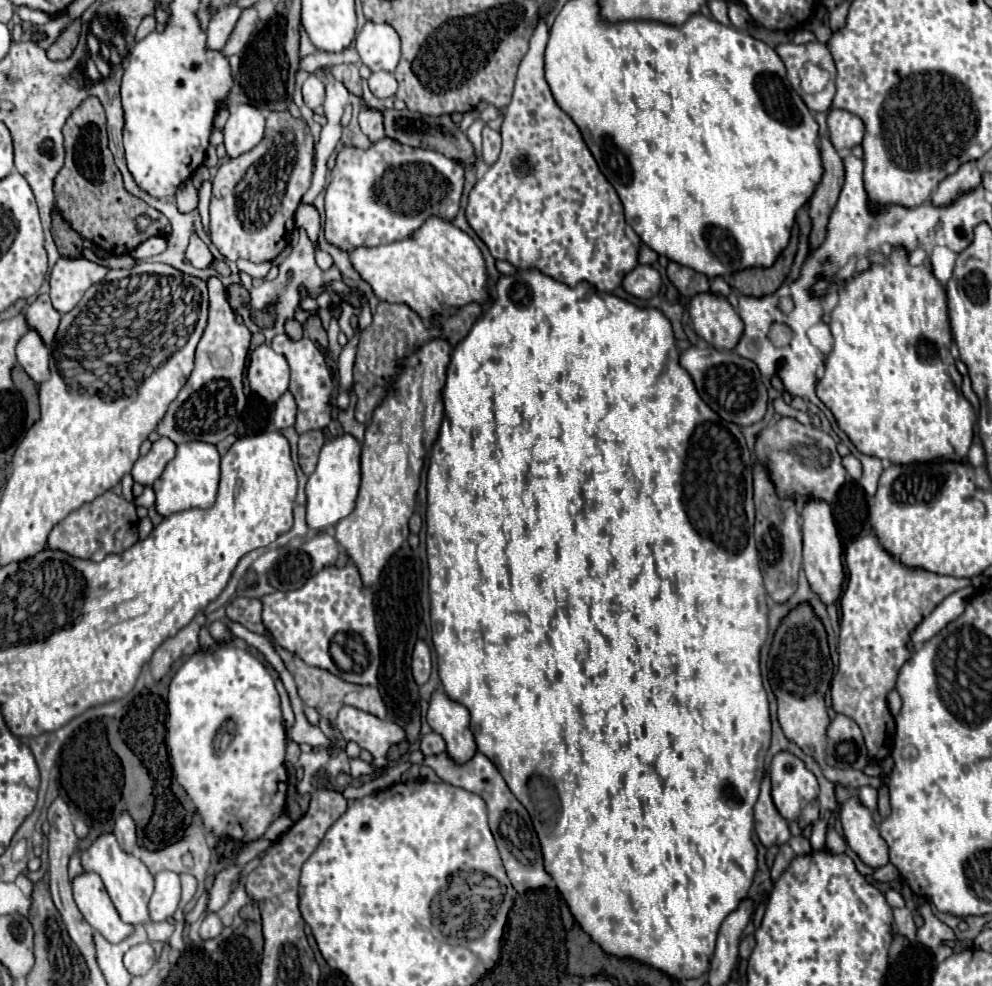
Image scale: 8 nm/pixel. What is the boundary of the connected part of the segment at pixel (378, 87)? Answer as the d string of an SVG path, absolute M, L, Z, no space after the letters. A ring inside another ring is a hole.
M374 72L370 78L368 78L368 86L370 86L370 92L376 96L376 98L390 98L396 94L396 88L398 88L398 82L396 78L390 74L390 72Z

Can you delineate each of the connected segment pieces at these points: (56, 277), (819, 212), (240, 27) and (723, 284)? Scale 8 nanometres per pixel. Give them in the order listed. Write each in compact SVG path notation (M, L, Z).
M60 258L50 276L52 306L60 314L70 312L80 302L84 292L92 284L100 282L100 278L104 278L106 272L108 270L104 266L88 262L86 258L76 258L76 260Z
M824 136L824 140L820 142L820 154L822 154L824 174L822 174L822 180L816 186L816 192L810 200L810 218L812 218L810 242L812 242L812 248L820 246L820 242L824 240L828 210L832 210L832 202L836 202L836 194L840 194L840 188L844 182L842 158L834 150L832 142L828 142L828 136Z
M246 8L246 10L242 12L242 16L240 16L236 28L234 28L234 32L230 34L230 38L228 38L228 42L226 42L226 46L220 50L222 56L230 58L230 56L240 54L240 52L244 50L244 46L246 46L246 42L248 42L248 38L250 38L250 32L252 32L252 26L254 26L256 18L258 18L258 12L256 12L254 8Z
M722 276L712 278L712 282L710 282L710 290L712 290L714 294L724 294L724 296L728 296L728 294L732 292L732 288L728 286L728 282L726 282Z

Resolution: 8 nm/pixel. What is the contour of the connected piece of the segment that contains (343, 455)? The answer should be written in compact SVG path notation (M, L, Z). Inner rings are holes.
M350 434L338 436L324 444L316 470L306 482L306 522L308 528L324 532L346 518L356 504L360 486L360 444Z

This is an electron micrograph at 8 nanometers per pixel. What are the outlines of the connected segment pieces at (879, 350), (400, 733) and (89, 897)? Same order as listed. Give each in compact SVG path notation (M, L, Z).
M896 246L884 258L884 264L870 264L868 270L838 282L836 292L838 304L830 312L828 322L834 344L826 356L824 376L816 382L816 394L832 410L838 426L868 456L888 458L890 462L930 462L944 458L966 462L976 412L948 374L946 362L952 334L946 290L930 266L912 266L908 252Z
M354 706L340 708L336 728L346 742L354 740L360 748L372 752L374 764L378 768L386 766L386 752L390 750L390 746L406 740L406 732L402 730L402 726L390 720L380 720L374 714L358 710Z
M82 874L74 878L74 900L84 920L98 930L108 942L122 942L134 932L132 924L122 922L98 874Z

